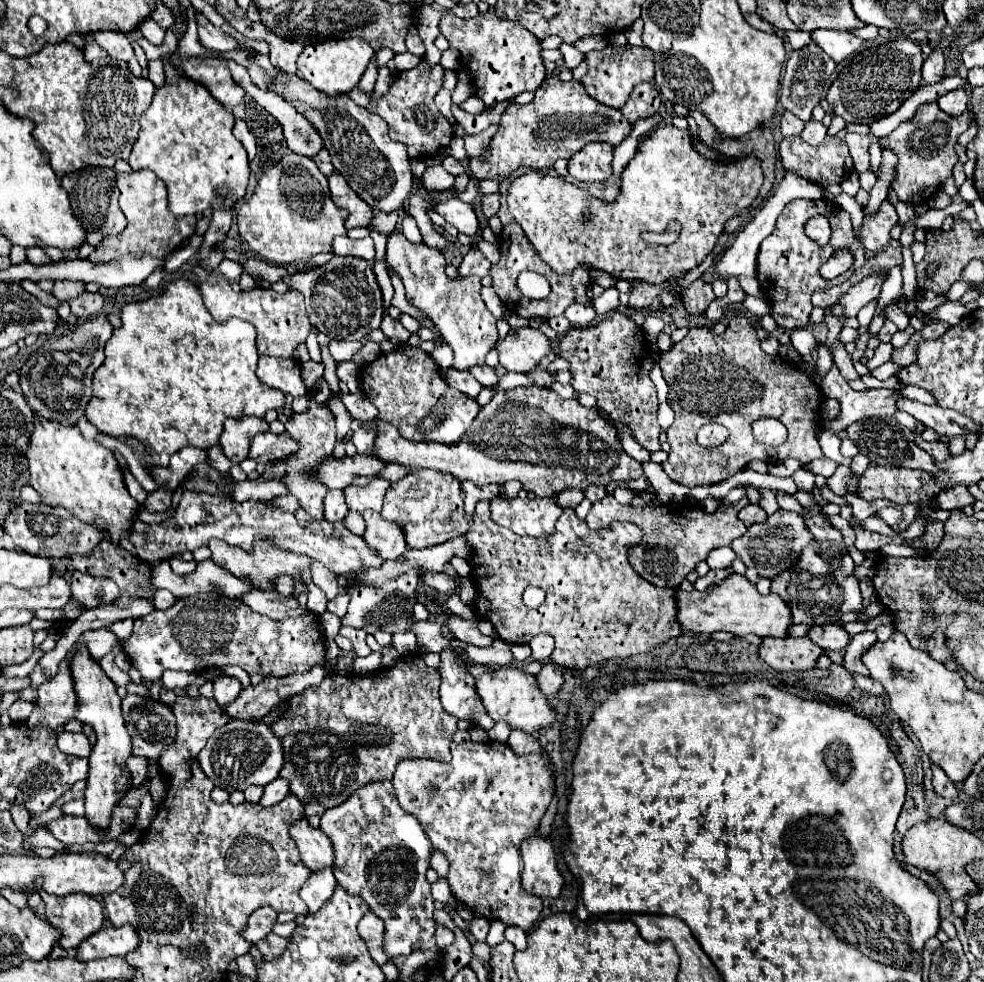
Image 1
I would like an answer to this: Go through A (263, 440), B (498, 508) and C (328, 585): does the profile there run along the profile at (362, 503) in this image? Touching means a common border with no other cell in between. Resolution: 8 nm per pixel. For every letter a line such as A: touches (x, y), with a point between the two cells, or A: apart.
A: apart
B: apart
C: apart

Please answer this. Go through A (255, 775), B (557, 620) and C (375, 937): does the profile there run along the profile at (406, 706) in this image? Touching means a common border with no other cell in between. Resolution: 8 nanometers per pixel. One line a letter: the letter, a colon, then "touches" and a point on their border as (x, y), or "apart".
A: touches (282, 746)
B: apart
C: apart

